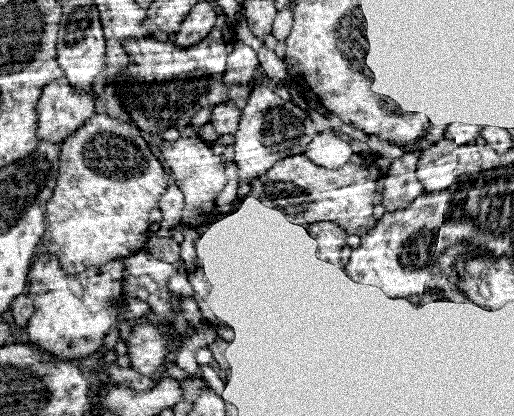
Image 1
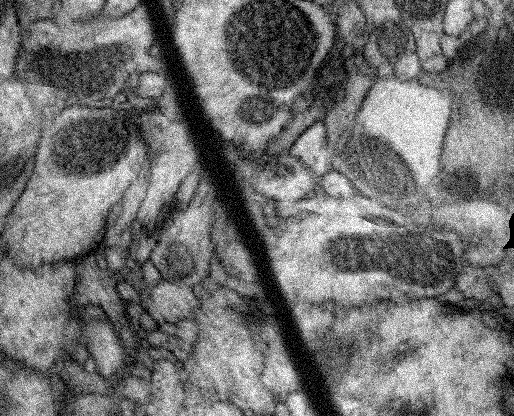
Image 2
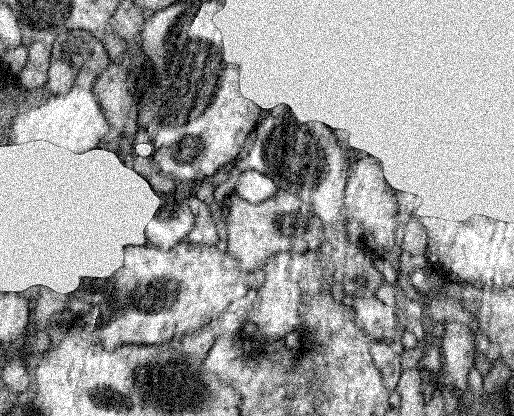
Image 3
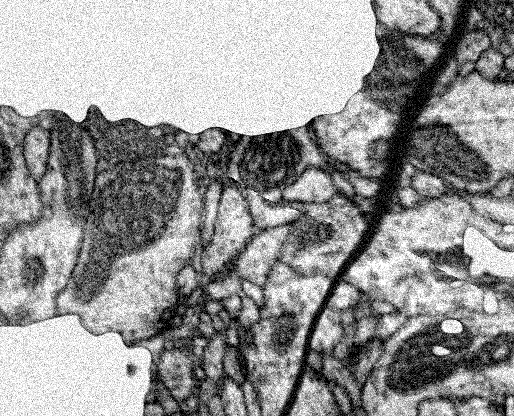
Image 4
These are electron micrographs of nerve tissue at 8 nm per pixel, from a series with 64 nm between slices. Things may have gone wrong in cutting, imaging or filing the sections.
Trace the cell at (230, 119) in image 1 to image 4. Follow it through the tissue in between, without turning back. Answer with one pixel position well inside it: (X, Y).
(211, 142)

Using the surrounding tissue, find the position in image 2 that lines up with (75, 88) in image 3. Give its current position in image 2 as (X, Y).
(391, 74)

